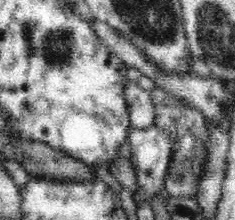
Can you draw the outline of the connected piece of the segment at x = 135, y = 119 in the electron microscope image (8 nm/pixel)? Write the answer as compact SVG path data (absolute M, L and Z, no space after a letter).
M127 81L124 86L124 96L128 101L128 115L131 126L139 129L152 127L156 108L153 106L150 93L133 81Z

